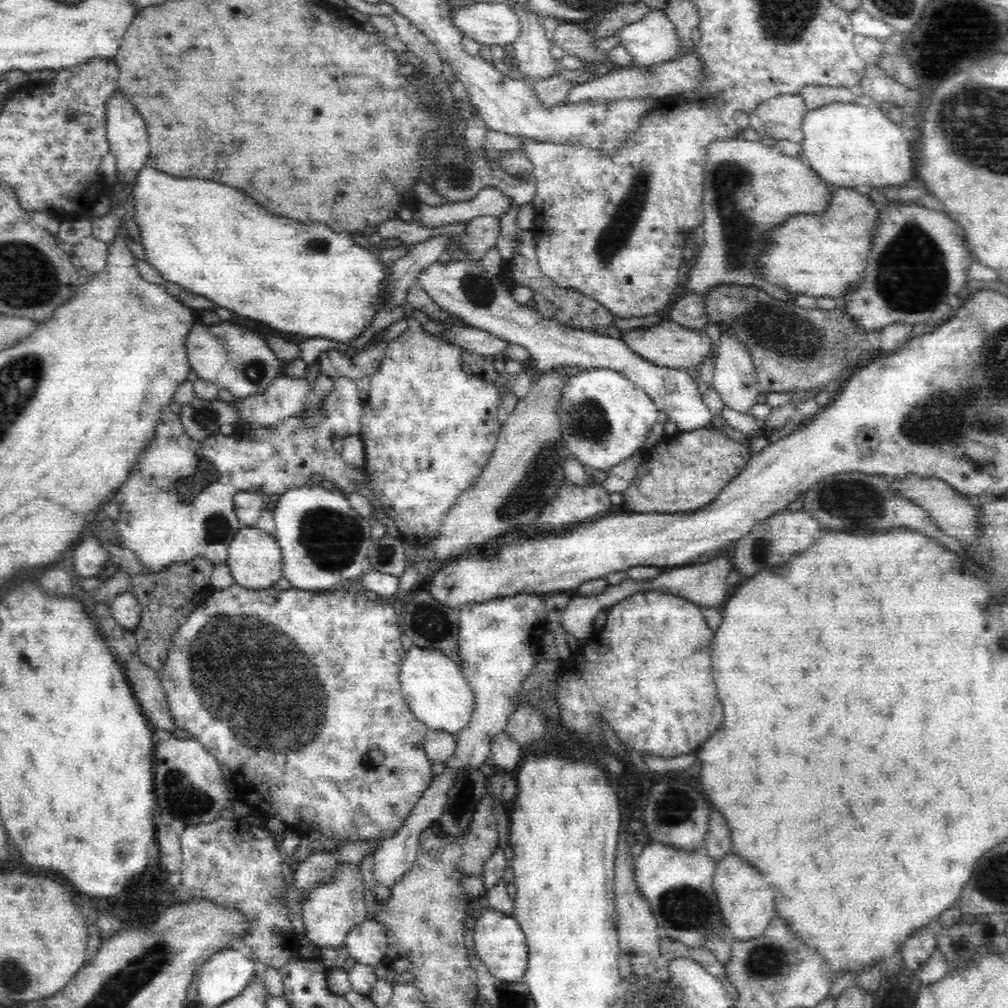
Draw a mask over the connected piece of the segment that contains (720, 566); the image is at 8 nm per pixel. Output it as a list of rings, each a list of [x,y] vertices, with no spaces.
[[[720,557],[707,563],[691,564],[690,566],[680,568],[668,568],[650,581],[632,582],[630,580],[622,580],[618,584],[608,584],[610,586],[610,604],[614,604],[622,596],[626,596],[626,594],[632,593],[633,591],[656,588],[660,590],[665,589],[666,591],[670,591],[670,593],[684,596],[698,606],[716,610],[722,616],[723,612],[726,611],[724,608],[728,600],[728,594],[732,594],[733,592],[733,587],[728,585],[727,582],[727,576],[731,567],[726,557]]]

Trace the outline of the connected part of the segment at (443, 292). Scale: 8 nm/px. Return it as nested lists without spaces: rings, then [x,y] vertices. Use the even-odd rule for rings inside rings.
[[[475,259],[444,264],[436,260],[418,281],[440,306],[456,313],[468,326],[485,330],[500,340],[524,346],[542,368],[550,370],[564,366],[586,366],[620,371],[640,385],[654,399],[659,410],[668,413],[680,430],[706,427],[710,422],[710,409],[701,399],[691,372],[656,366],[634,352],[624,340],[569,327],[557,319],[542,315],[537,308],[516,302],[512,298],[512,290],[498,275],[487,272]]]

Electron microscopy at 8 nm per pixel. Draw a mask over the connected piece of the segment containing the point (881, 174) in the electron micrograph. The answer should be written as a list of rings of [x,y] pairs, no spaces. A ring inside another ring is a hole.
[[[830,104],[812,112],[803,120],[805,141],[805,161],[818,175],[836,188],[856,189],[865,192],[876,188],[879,192],[886,189],[908,187],[917,181],[918,167],[916,146],[904,137],[902,125],[892,122],[878,107],[866,107],[861,104]]]

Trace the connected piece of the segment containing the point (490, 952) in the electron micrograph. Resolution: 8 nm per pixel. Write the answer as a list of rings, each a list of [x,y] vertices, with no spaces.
[[[479,907],[473,939],[475,940],[475,947],[479,957],[488,966],[492,974],[511,983],[520,981],[522,972],[526,968],[527,948],[524,935],[511,915],[502,914],[502,912],[492,907],[486,909]]]

